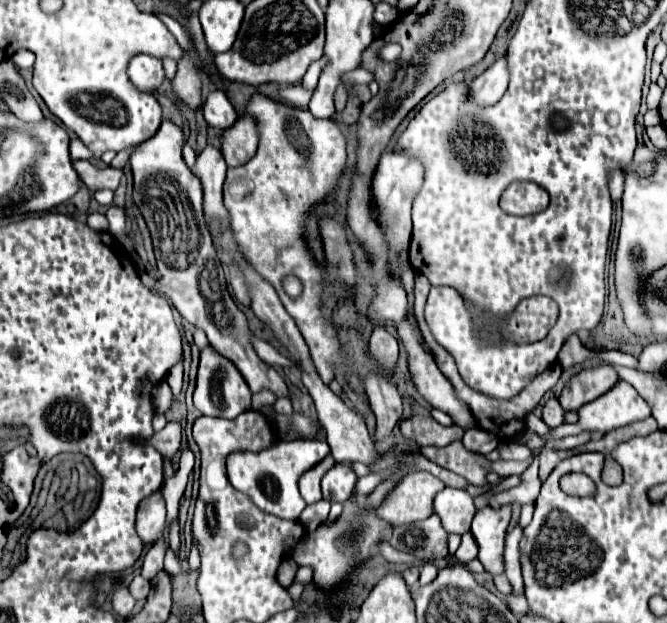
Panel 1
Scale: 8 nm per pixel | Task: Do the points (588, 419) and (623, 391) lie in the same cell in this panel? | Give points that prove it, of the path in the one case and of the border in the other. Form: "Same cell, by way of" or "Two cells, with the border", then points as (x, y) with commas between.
Same cell, by way of (612, 399)

